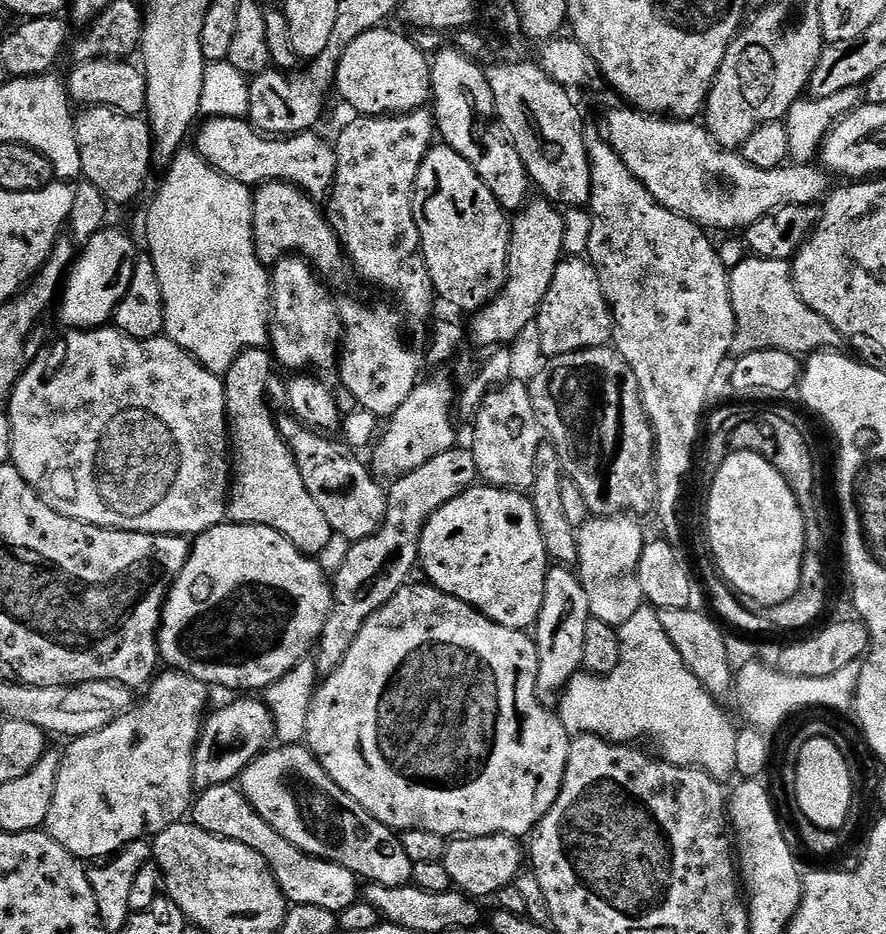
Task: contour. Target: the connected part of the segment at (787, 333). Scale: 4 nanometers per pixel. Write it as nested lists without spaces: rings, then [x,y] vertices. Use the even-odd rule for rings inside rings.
[[[750,256],[729,273],[736,336],[731,353],[741,356],[762,349],[782,349],[799,356],[843,349],[846,338],[822,314],[814,314],[802,300],[789,261]]]

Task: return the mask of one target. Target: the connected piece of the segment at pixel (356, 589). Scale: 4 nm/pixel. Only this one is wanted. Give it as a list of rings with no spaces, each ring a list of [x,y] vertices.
[[[457,446],[446,450],[446,454],[438,454],[438,458],[430,458],[430,462],[426,462],[426,466],[418,466],[418,470],[391,481],[390,487],[387,489],[388,510],[383,527],[379,528],[375,535],[370,538],[355,541],[349,547],[352,549],[345,554],[344,561],[341,562],[336,576],[334,572],[334,583],[332,584],[333,605],[332,613],[329,616],[331,625],[353,624],[357,629],[366,626],[369,618],[382,606],[386,606],[386,602],[390,602],[390,598],[394,598],[394,594],[398,594],[398,590],[409,583],[411,576],[408,575],[415,568],[417,571],[418,568],[420,539],[424,533],[426,522],[442,506],[446,506],[446,502],[458,498],[468,488],[473,487],[477,483],[479,474],[480,471],[474,462],[471,447]]]

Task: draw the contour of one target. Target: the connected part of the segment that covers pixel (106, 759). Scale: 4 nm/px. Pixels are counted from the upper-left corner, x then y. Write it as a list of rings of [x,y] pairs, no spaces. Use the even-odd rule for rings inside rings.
[[[164,670],[153,679],[147,689],[148,697],[144,701],[137,703],[128,709],[124,715],[118,717],[114,722],[110,722],[102,730],[91,732],[85,736],[77,736],[71,741],[68,749],[63,749],[62,761],[58,772],[58,786],[54,788],[54,802],[50,802],[50,814],[46,831],[68,851],[71,856],[75,856],[81,862],[100,862],[105,858],[111,858],[117,852],[127,848],[129,844],[136,840],[155,837],[156,833],[166,830],[172,824],[179,824],[189,815],[194,803],[194,760],[196,758],[196,744],[200,741],[200,732],[206,719],[204,707],[208,704],[209,685],[196,680],[192,676],[186,676],[182,672],[175,670]]]

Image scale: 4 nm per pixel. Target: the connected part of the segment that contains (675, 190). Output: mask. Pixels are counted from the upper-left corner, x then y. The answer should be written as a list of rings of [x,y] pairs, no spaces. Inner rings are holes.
[[[620,106],[608,116],[606,139],[626,166],[650,190],[652,197],[679,216],[685,216],[705,230],[721,228],[732,232],[735,228],[747,230],[760,219],[771,216],[784,207],[819,205],[829,195],[829,173],[815,163],[789,163],[783,168],[759,168],[745,160],[739,151],[720,147],[707,127],[696,122],[681,122],[671,118],[653,118],[628,106]]]

